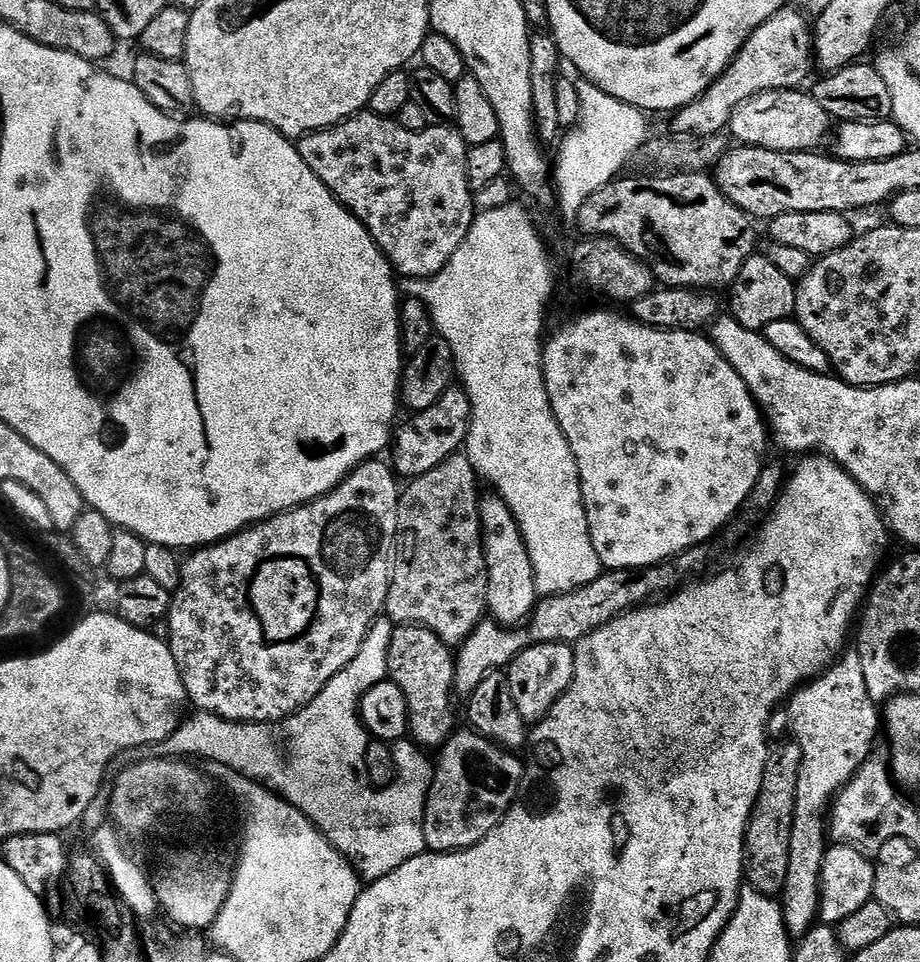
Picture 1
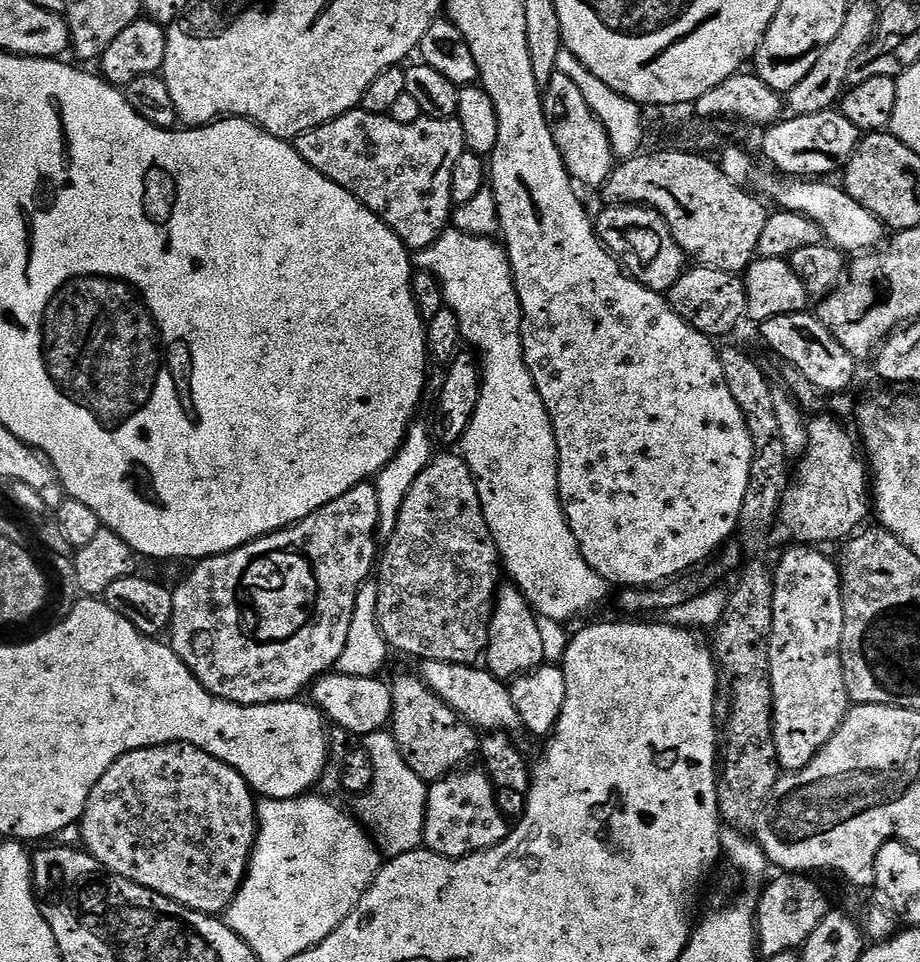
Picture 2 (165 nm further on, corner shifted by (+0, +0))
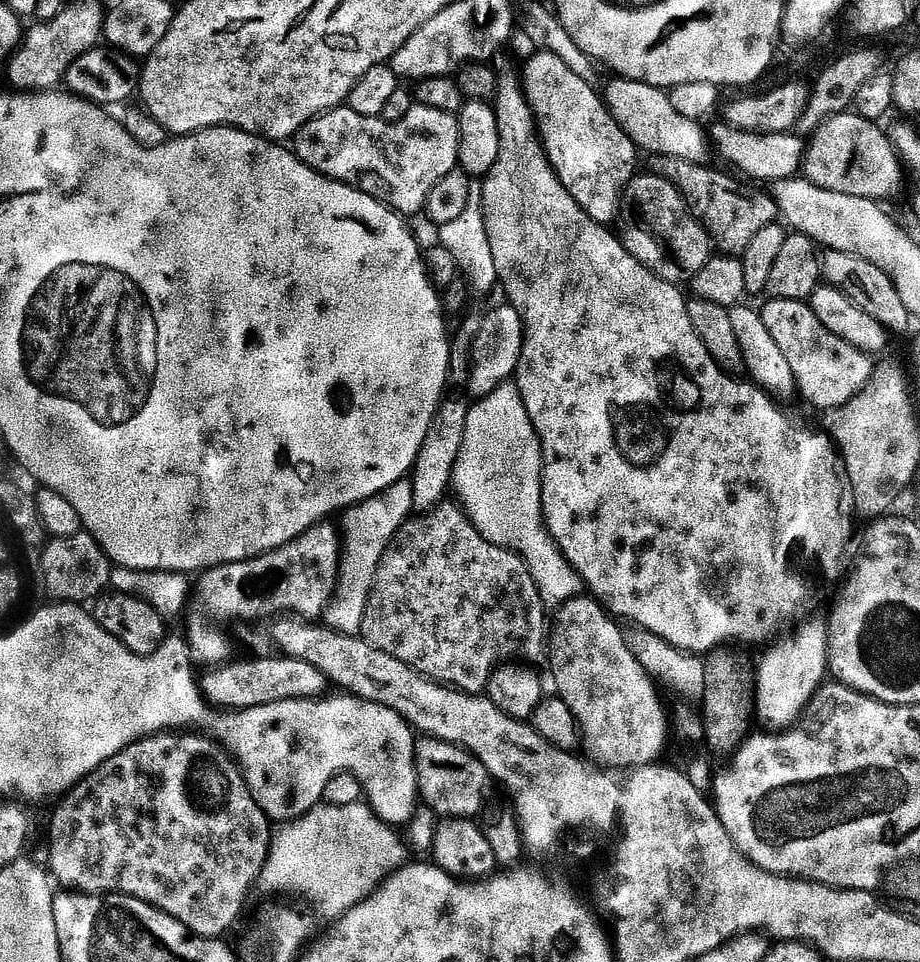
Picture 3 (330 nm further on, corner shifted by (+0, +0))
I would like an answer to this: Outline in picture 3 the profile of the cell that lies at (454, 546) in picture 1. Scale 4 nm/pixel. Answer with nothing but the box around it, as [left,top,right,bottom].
[358,502,550,694]

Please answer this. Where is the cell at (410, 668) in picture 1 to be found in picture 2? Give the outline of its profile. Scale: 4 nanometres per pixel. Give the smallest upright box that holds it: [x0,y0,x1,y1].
[390,672,481,782]

